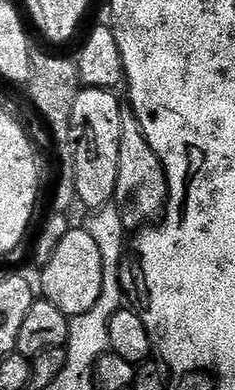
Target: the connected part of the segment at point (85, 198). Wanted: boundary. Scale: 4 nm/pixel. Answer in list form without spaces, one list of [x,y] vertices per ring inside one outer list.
[[[81,87],[78,98],[74,98],[72,119],[78,137],[74,144],[76,200],[84,203],[88,210],[111,205],[117,195],[118,146],[122,142],[122,114],[125,109],[116,95],[111,88]]]

